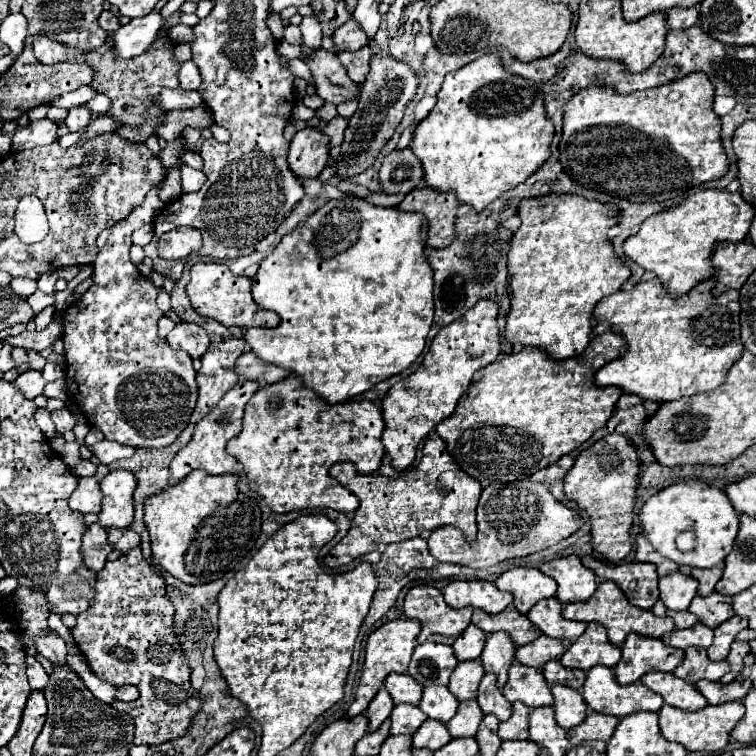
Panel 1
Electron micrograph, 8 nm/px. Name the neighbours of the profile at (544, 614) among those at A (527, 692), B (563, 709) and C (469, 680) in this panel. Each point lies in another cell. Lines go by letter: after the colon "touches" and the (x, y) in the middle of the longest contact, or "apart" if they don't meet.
A: apart
B: apart
C: apart

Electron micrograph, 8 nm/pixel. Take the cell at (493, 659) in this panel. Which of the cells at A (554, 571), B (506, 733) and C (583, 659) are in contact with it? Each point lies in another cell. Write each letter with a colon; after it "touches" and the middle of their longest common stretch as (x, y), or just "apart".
A: apart
B: apart
C: apart

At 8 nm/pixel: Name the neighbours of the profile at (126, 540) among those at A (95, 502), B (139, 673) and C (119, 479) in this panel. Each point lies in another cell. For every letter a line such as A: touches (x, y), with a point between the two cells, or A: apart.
A: apart
B: touches (129, 552)
C: touches (118, 528)

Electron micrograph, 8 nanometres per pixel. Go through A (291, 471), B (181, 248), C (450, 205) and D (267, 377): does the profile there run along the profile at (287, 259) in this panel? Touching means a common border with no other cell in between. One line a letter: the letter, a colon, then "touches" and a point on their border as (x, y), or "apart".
A: touches (319, 394)
B: apart
C: touches (426, 222)
D: touches (270, 364)

